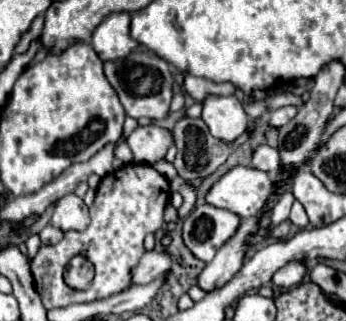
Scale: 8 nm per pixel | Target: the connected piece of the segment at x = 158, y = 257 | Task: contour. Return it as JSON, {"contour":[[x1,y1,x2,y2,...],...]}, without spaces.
{"contour":[[167,249,147,251,141,257,137,269,133,271,133,285,145,285,169,269,171,269,171,255,167,253]]}

